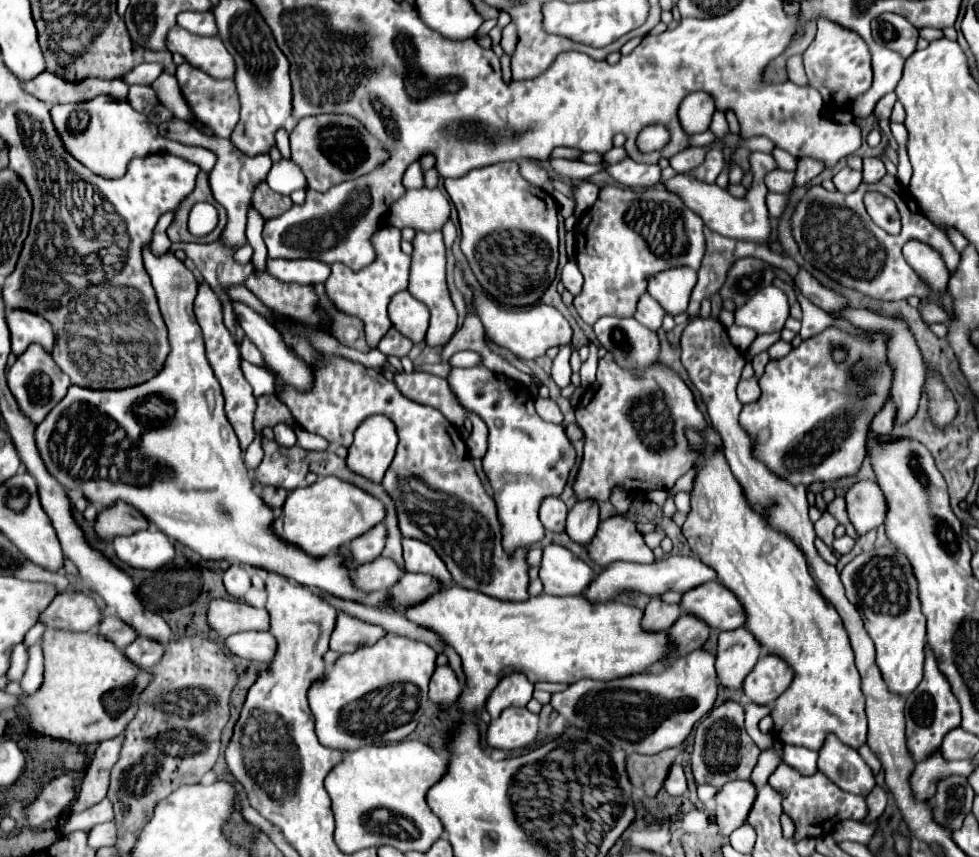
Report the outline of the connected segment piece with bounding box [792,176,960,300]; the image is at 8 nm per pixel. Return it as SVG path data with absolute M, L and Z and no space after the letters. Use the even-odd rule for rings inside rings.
M884 176L876 184L862 182L852 194L828 192L822 186L812 186L806 192L804 200L796 206L796 212L792 216L792 232L804 260L814 264L818 270L822 270L842 286L850 286L878 300L904 300L910 296L918 296L922 300L930 294L928 286L918 278L918 274L914 274L914 270L902 258L902 246L912 238L922 240L932 248L940 250L950 272L954 272L960 262L960 254L948 242L944 232L936 228L928 218L924 218L910 192L900 182L896 184L896 178L892 176ZM868 190L876 190L898 204L898 212L902 216L902 230L898 236L886 234L870 220L862 204L862 198Z

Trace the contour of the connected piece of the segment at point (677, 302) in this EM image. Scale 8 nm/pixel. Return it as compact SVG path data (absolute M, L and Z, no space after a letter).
M688 266L672 268L654 274L648 280L648 294L666 310L666 314L676 316L686 312L690 292L696 286L696 272Z

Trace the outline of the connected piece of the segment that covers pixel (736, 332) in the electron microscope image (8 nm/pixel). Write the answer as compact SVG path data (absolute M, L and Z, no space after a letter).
M730 326L727 328L728 336L733 346L736 346L738 350L742 350L742 352L746 352L748 350L748 346L754 342L754 338L758 336L756 332L752 332L752 330L748 330L748 328L742 328L742 326Z

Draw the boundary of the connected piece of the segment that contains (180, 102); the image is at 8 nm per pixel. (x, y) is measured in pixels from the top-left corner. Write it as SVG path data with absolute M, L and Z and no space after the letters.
M160 74L156 78L156 82L152 84L152 88L154 88L159 102L170 110L174 117L196 126L196 122L192 122L192 110L188 110L188 102L184 102L184 96L180 94L180 86L174 76Z

